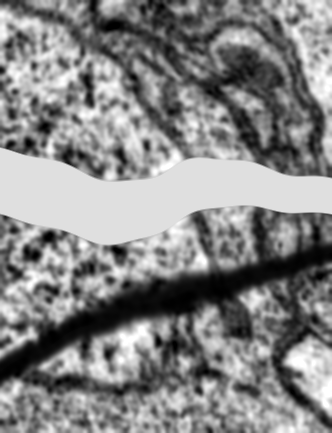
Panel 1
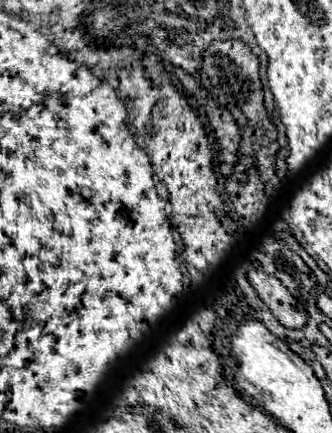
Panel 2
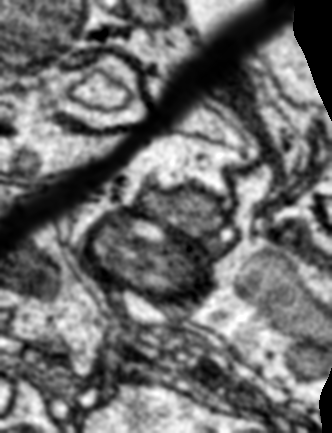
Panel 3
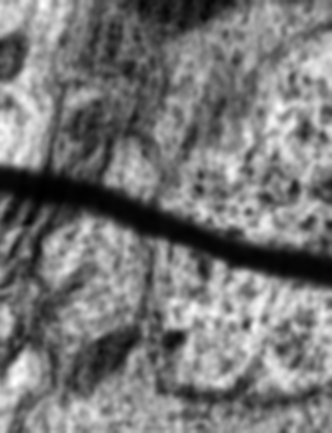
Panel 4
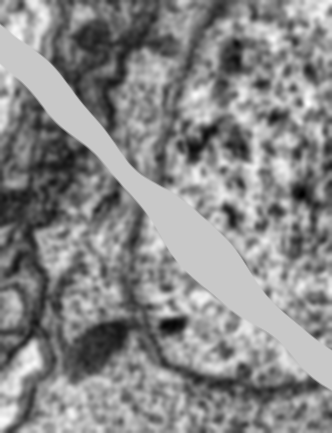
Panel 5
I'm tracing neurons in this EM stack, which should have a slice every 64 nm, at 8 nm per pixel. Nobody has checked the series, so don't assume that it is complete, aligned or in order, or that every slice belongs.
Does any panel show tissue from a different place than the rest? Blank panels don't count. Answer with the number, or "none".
3

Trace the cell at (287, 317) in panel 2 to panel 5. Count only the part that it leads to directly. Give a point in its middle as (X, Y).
(7, 304)

